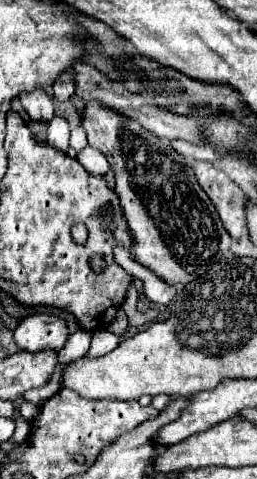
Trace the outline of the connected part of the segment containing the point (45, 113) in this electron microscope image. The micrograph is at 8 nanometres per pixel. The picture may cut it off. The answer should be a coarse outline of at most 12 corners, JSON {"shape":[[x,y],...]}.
{"shape":[[42,90],[22,92],[24,110],[32,120],[54,116],[52,98]]}

